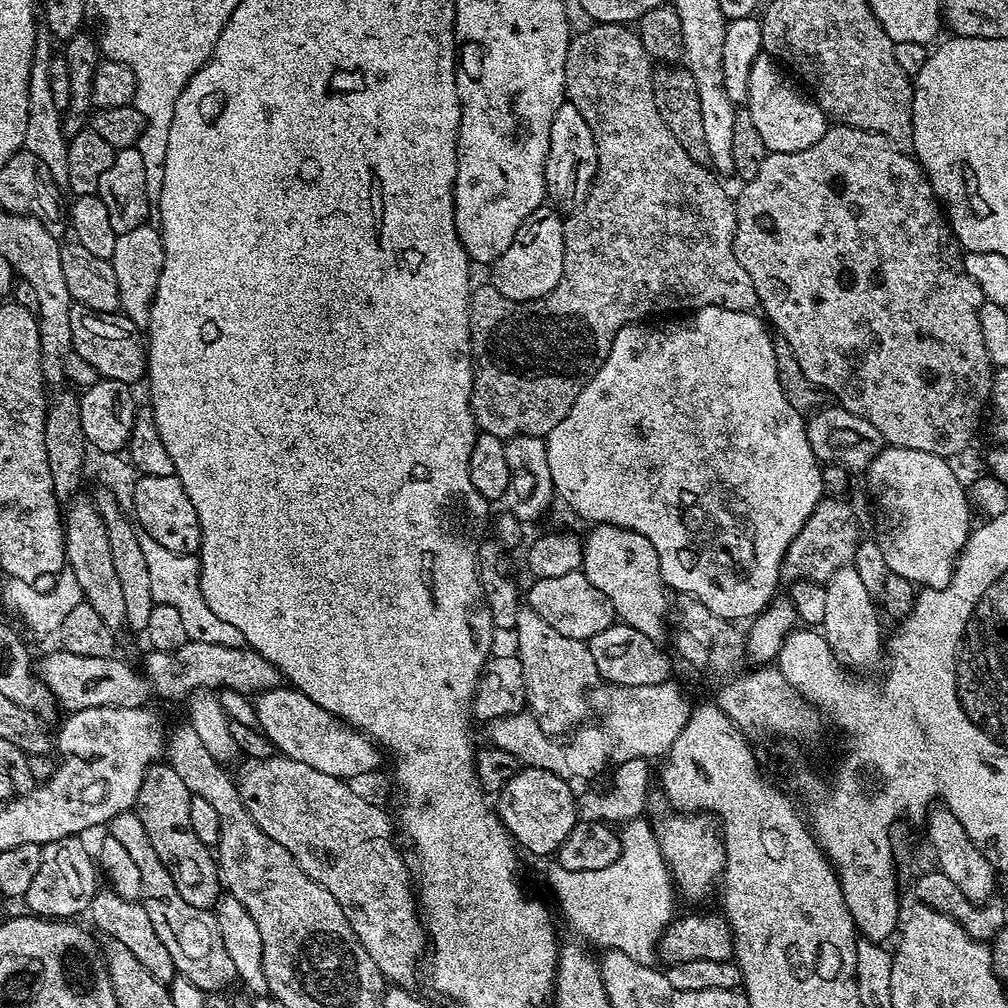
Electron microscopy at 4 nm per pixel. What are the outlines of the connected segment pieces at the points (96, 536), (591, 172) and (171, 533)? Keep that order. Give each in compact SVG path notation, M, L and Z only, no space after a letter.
M77 495L66 510L66 564L70 569L70 575L78 582L87 604L94 606L94 610L101 615L112 632L119 633L126 625L126 598L122 594L122 585L118 583L118 570L114 570L114 554L110 550L108 528L98 514L95 499L91 495L84 495Z
M563 103L554 114L554 122L550 122L550 150L546 158L544 171L544 187L546 196L557 209L575 210L586 202L588 191L592 188L592 179L596 176L596 143L594 134L578 114L578 106Z
M141 475L134 486L134 500L131 506L134 520L143 535L154 538L158 546L174 550L178 556L190 556L200 551L200 522L193 503L186 496L186 490L179 478L174 476Z

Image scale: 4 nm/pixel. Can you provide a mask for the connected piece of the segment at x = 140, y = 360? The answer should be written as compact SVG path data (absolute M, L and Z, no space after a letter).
M76 306L70 314L70 334L72 352L80 355L97 372L97 377L117 380L129 386L135 385L135 380L145 379L148 366L146 340L142 329L129 316L120 312L95 312Z

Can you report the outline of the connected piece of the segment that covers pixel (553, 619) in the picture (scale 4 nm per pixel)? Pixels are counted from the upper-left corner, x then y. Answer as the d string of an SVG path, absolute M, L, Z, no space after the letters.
M583 571L562 574L562 578L542 578L541 580L533 579L532 585L526 588L526 604L558 634L566 634L566 638L583 640L587 642L594 638L594 634L602 634L610 625L617 623L618 617L610 598L586 578Z

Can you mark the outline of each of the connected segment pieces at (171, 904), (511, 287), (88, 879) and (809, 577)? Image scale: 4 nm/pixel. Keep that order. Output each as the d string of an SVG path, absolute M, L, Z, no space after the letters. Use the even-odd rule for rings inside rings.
M129 810L118 814L110 822L110 834L126 846L130 859L138 865L138 874L142 874L142 890L140 900L146 914L150 914L150 923L154 926L158 938L162 938L162 946L170 950L170 958L174 962L177 973L185 976L194 986L198 986L206 994L220 994L238 977L234 970L234 962L222 944L222 934L218 932L215 911L206 908L195 908L178 894L178 886L170 878L160 855L154 851L150 842L150 834L146 834L146 826L137 818L135 811Z
M548 206L531 212L522 222L510 250L491 265L491 287L496 288L498 294L521 302L537 300L554 291L564 265L564 222L565 217Z
M67 836L43 845L38 874L22 898L23 903L28 903L29 913L45 918L76 918L79 912L87 913L91 909L98 891L98 864L82 841L80 836Z
M825 498L806 518L802 530L790 542L780 567L780 579L784 582L817 581L825 582L836 570L851 565L856 559L856 548L860 545L862 533L856 521L856 512L844 498ZM832 499L832 500L831 500Z

